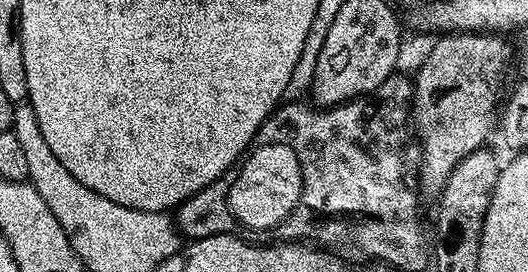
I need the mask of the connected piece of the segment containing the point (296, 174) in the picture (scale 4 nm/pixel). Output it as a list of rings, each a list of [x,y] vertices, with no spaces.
[[[279,141],[256,146],[238,168],[238,175],[228,186],[226,203],[232,218],[251,229],[280,226],[298,208],[303,193],[303,172],[299,156],[288,144]]]

